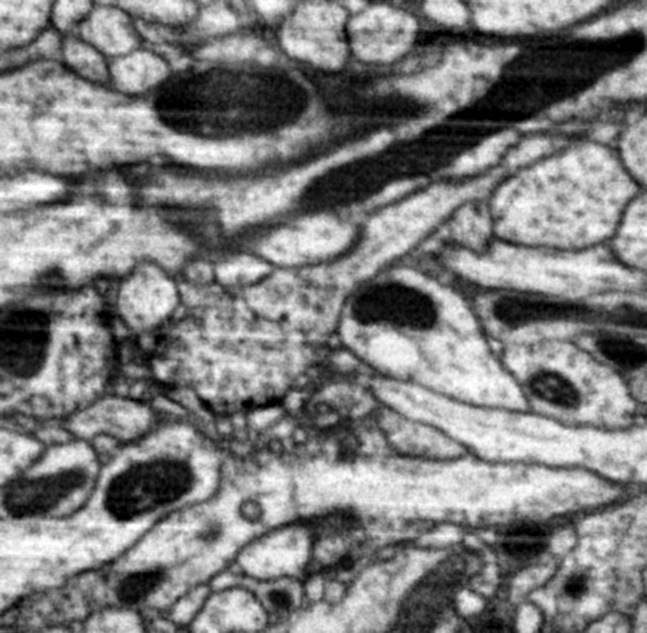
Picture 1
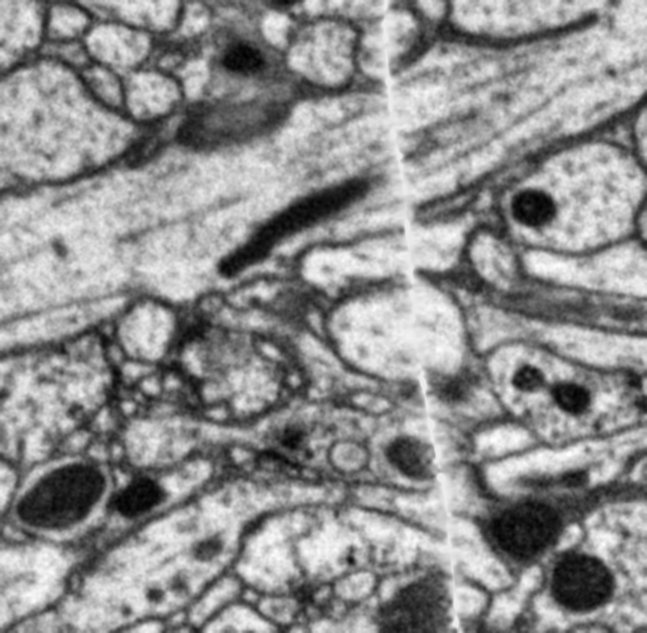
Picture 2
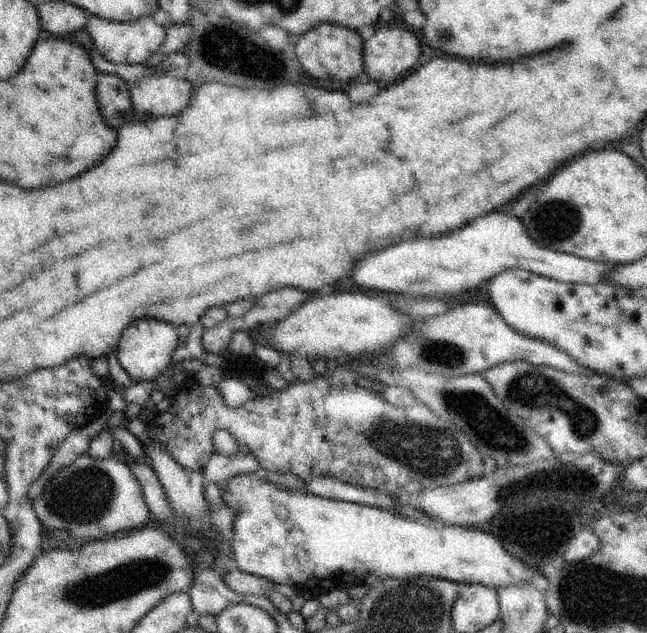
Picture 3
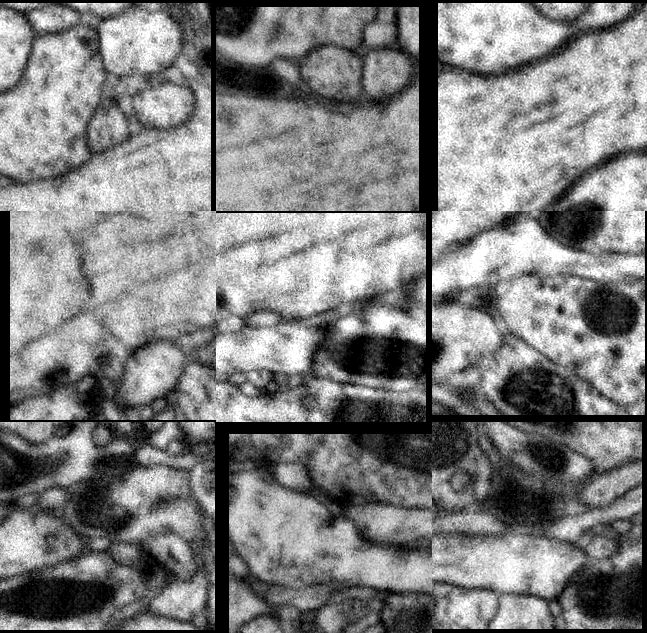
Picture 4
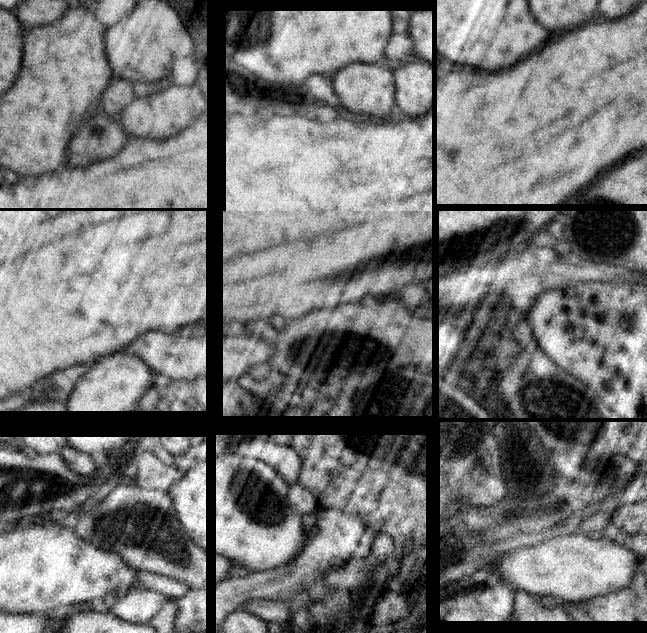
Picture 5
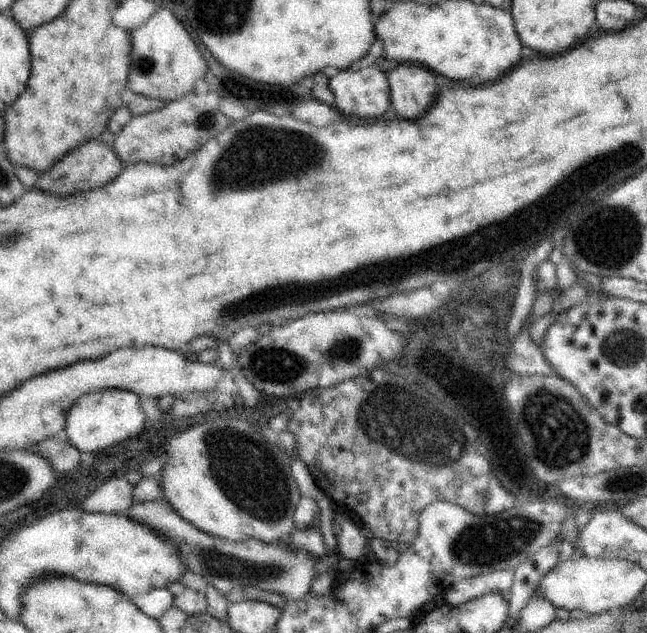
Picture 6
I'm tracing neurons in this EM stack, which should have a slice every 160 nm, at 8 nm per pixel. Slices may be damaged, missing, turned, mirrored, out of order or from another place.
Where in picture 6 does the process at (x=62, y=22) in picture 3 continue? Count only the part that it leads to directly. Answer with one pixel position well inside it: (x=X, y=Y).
(x=39, y=5)

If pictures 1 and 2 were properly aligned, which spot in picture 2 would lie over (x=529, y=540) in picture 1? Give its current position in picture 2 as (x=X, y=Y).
(x=528, y=532)

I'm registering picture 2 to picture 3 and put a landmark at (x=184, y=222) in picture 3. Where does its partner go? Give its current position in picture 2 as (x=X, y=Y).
(x=185, y=230)

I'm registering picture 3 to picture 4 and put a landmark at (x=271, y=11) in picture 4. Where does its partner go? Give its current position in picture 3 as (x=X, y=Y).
(x=284, y=5)

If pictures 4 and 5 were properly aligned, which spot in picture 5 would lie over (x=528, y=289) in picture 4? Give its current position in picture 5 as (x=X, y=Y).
(x=538, y=293)

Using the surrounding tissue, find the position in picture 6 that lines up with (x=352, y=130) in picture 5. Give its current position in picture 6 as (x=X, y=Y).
(x=342, y=120)

